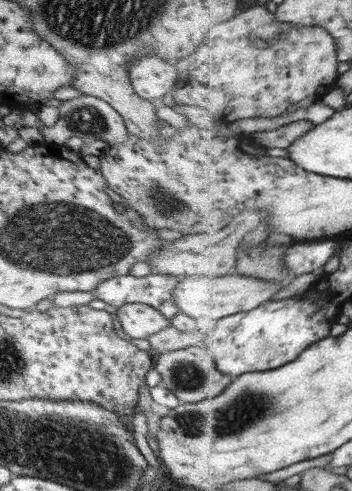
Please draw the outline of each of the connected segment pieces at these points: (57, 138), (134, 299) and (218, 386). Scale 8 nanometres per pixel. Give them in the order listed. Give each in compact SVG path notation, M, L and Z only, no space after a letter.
M87 95L79 98L62 101L58 107L58 122L51 127L44 126L44 130L40 130L45 138L45 142L56 145L64 145L70 138L78 137L86 141L102 140L111 147L118 147L128 141L130 133L127 131L125 122L106 102Z
M150 273L144 277L126 274L101 282L91 292L98 300L116 308L132 303L150 305L171 320L178 313L173 292L180 279L164 273Z
M198 343L192 347L155 354L153 368L162 376L162 384L184 403L197 403L207 398L218 398L236 380L236 375L228 375L219 370L217 354L212 357Z

